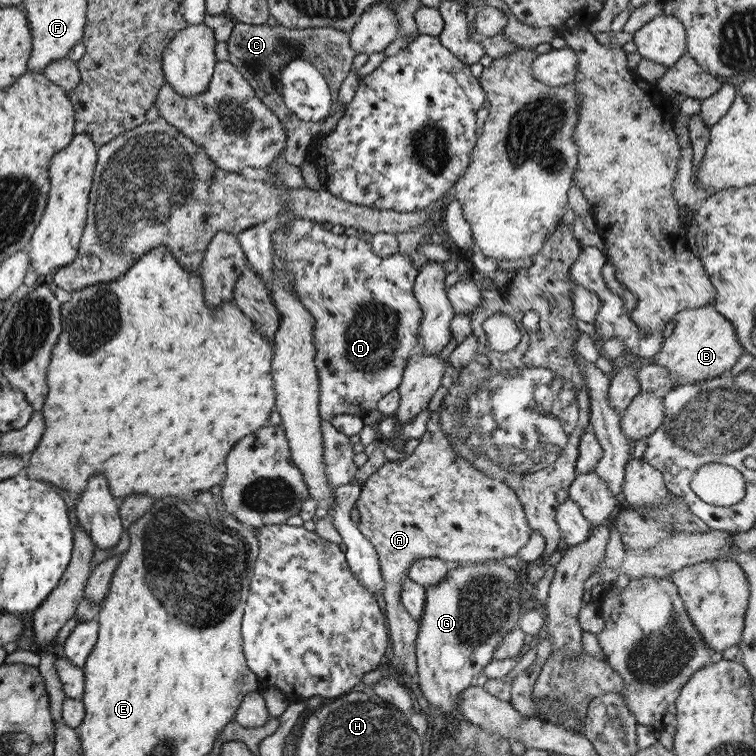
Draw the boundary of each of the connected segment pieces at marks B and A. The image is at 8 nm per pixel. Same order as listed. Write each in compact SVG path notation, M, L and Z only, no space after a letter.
M711 303L679 311L673 323L672 333L663 336L661 348L649 359L654 365L665 367L672 378L670 387L664 387L663 391L726 374L744 354L733 325Z
M439 409L427 420L426 431L419 439L419 444L409 456L399 460L384 460L379 469L373 472L360 485L355 502L359 513L359 533L373 545L378 556L378 565L382 578L382 596L385 602L384 617L387 621L387 633L391 639L391 650L399 659L404 674L409 674L417 683L417 666L414 642L418 631L418 622L409 616L399 598L401 580L406 576L408 566L418 558L437 557L451 565L476 563L477 561L501 560L515 556L530 537L529 526L525 522L522 504L513 489L503 481L487 478L469 462L457 456L451 448L451 439L440 427Z

